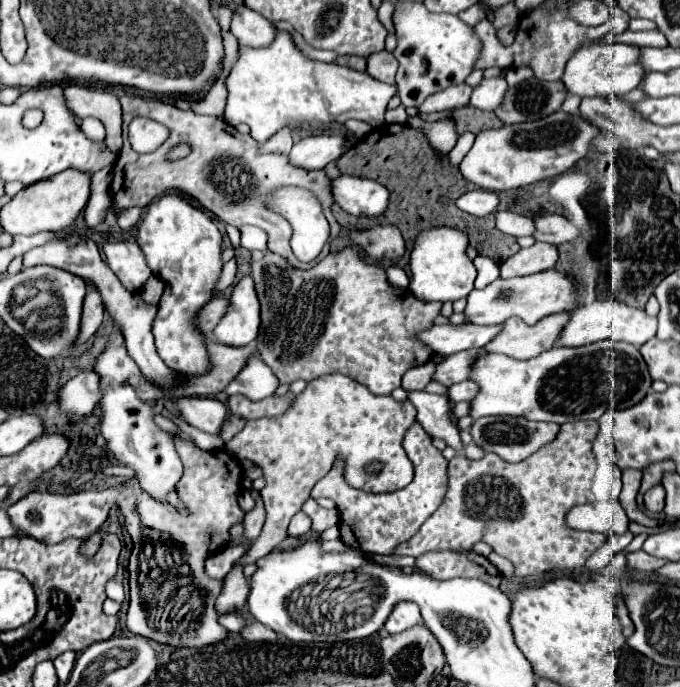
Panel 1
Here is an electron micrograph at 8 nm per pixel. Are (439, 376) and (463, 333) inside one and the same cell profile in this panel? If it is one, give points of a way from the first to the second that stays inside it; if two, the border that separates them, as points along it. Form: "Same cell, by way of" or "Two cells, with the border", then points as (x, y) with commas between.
Two cells, with the border (445, 357), (466, 350), (483, 349)

